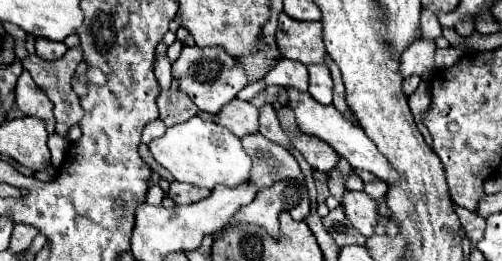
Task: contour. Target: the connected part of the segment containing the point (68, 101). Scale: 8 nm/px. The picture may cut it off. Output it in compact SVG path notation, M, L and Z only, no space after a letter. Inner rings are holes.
M77 45L77 47L73 47L73 49L67 49L67 53L65 53L61 59L57 59L57 61L41 61L37 55L31 55L31 57L27 57L27 59L23 61L23 67L33 75L33 81L35 81L35 83L47 93L47 97L53 101L53 105L55 105L55 121L57 121L55 131L57 131L61 137L65 137L67 131L69 131L69 127L75 125L75 123L79 123L81 117L83 117L83 109L81 109L81 105L79 105L79 97L77 97L75 91L71 89L71 79L73 79L73 75L75 75L77 65L81 63L81 59L83 59L83 51L81 51L81 47Z

